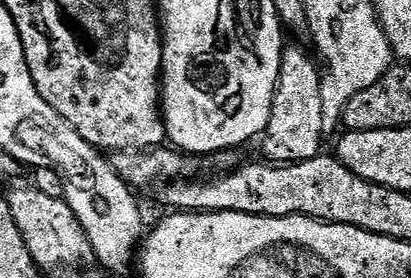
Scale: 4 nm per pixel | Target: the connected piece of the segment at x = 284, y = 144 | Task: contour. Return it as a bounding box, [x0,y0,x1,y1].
[260,43,327,165]

